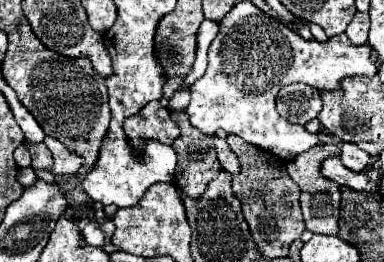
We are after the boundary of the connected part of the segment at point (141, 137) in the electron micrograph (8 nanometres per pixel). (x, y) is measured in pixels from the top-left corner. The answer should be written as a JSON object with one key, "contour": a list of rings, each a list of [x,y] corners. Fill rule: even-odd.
{"contour":[[[149,102],[139,114],[129,116],[123,130],[135,148],[141,148],[149,140],[171,144],[179,136],[179,126],[173,122],[171,112],[159,102]]]}

